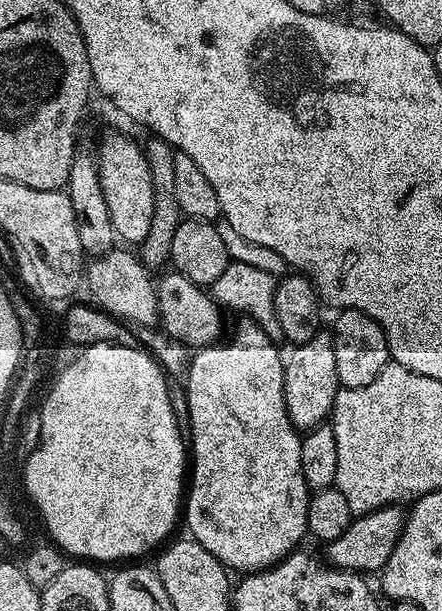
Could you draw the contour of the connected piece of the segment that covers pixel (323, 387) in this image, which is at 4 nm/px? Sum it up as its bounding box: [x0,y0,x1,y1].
[283,329,339,429]

